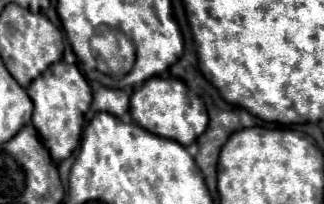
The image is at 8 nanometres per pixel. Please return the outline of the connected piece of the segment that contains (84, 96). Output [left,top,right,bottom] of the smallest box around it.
[26,62,92,162]

